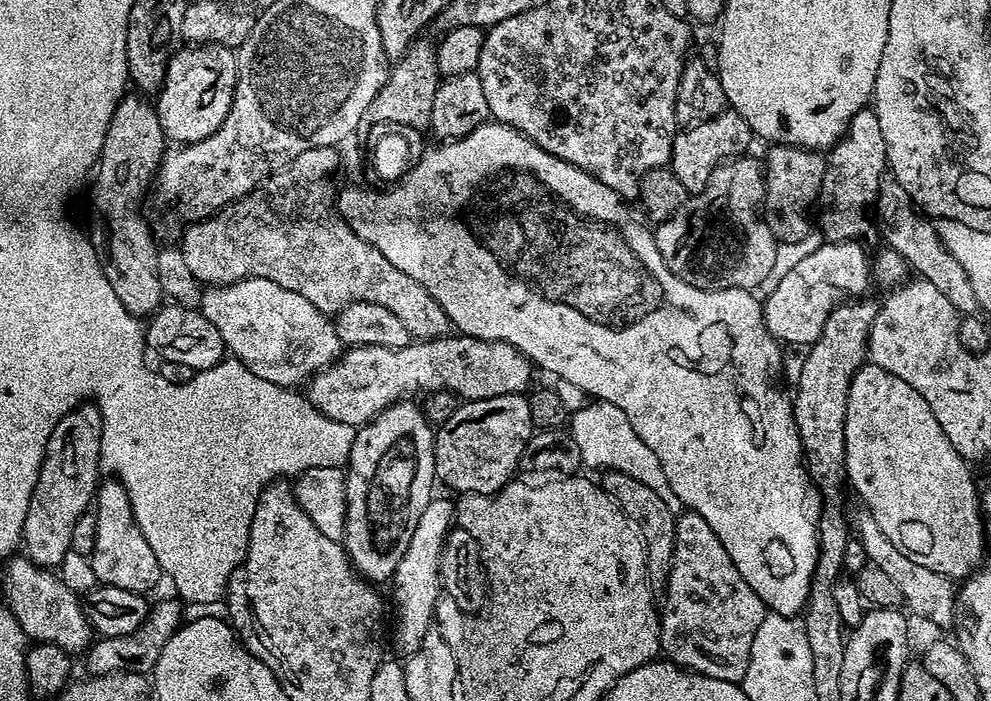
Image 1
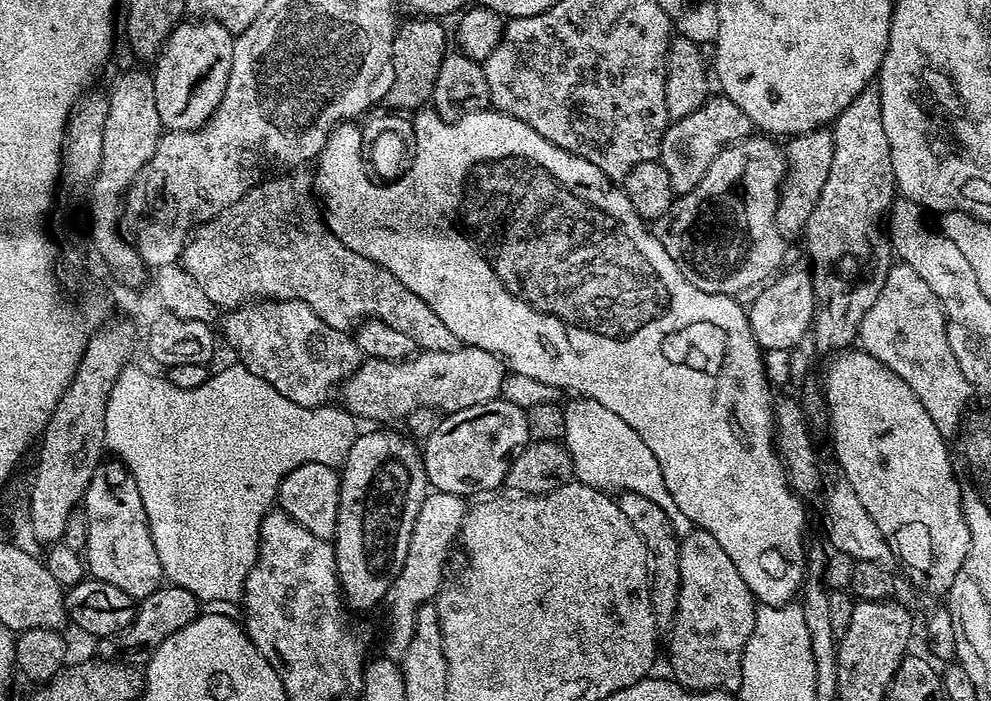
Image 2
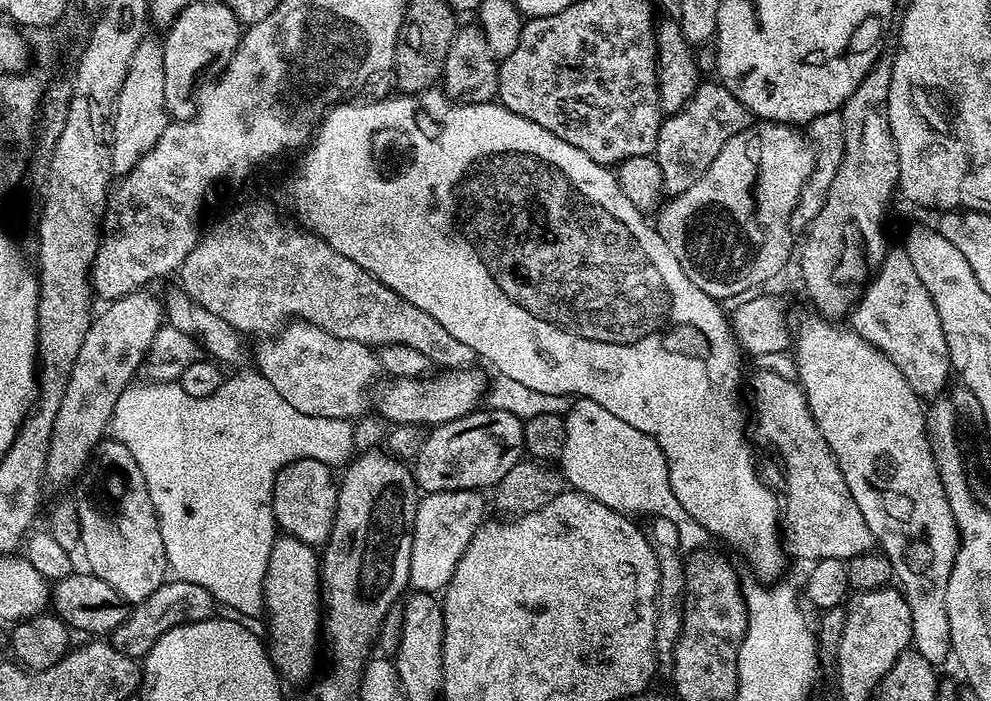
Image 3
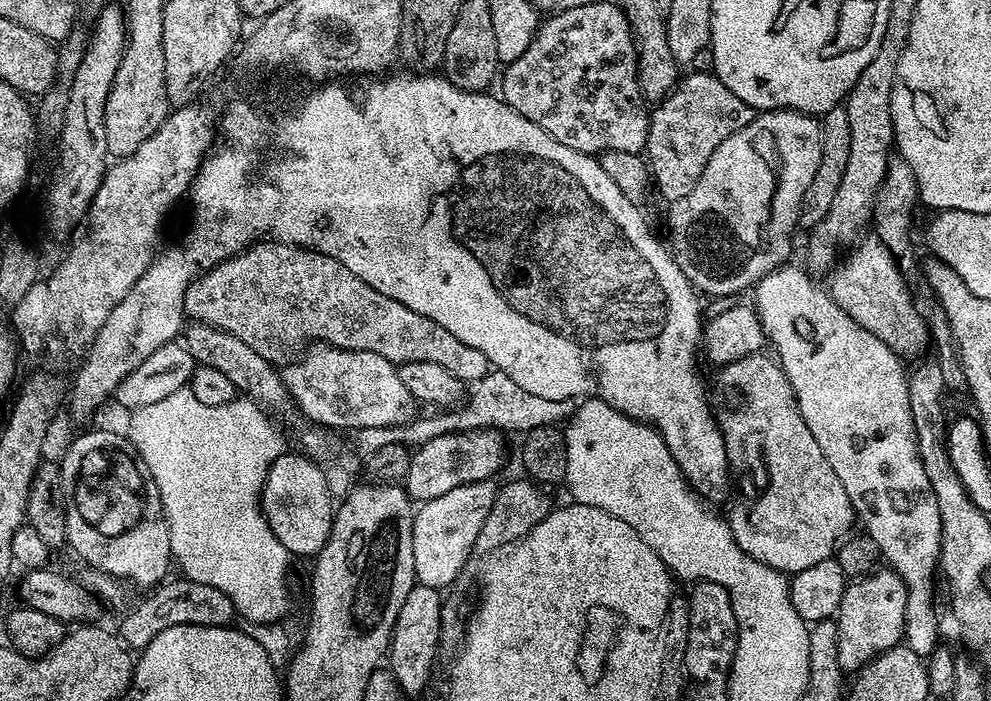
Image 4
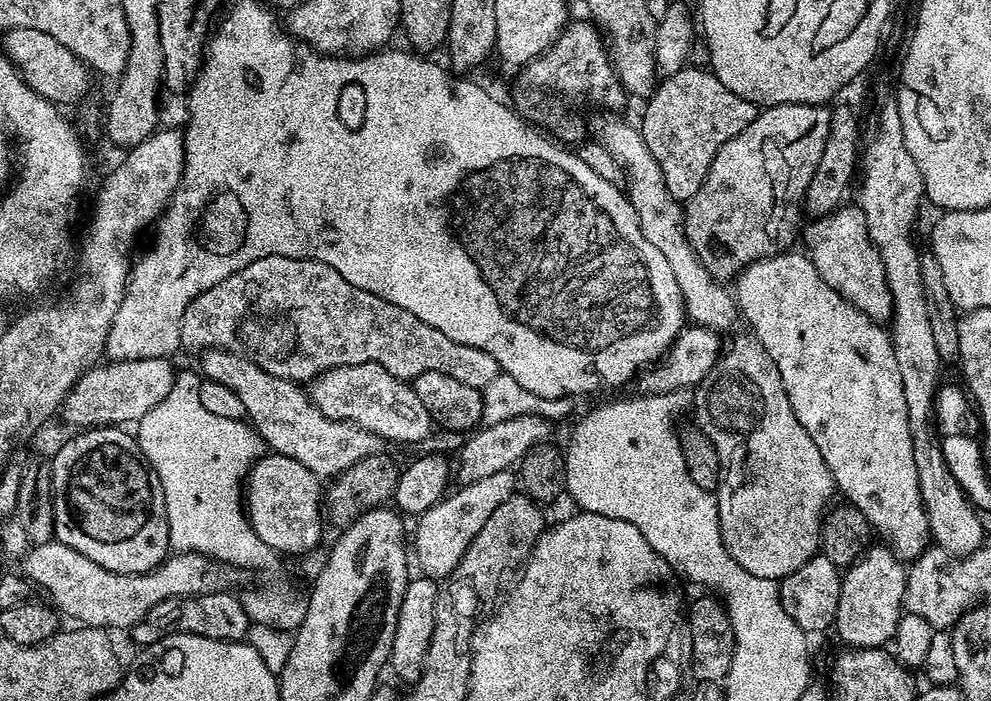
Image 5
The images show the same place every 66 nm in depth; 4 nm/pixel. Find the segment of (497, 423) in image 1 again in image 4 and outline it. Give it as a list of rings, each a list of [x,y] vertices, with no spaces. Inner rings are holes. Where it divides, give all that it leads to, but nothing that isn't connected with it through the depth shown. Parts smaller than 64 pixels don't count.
[[[477,428],[468,432],[452,432],[419,445],[411,455],[410,470],[402,482],[413,501],[423,502],[439,498],[454,486],[493,479],[504,464],[505,435],[499,429]]]

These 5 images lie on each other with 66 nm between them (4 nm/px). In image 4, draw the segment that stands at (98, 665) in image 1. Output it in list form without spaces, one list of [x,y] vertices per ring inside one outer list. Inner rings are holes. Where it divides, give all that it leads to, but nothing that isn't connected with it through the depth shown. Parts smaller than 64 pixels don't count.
[[[187,578],[169,579],[159,586],[153,587],[141,604],[136,604],[124,616],[118,627],[118,635],[125,645],[132,650],[142,650],[162,634],[162,630],[170,630],[170,626],[193,624],[194,626],[229,627],[236,616],[236,608],[222,590],[214,590],[214,586],[206,586],[202,582],[194,582]]]

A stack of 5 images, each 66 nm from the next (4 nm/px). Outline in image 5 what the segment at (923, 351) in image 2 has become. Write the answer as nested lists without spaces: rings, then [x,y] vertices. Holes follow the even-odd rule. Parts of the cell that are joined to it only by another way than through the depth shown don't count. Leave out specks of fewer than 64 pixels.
[[[841,206],[825,216],[809,219],[802,228],[802,244],[803,240],[808,247],[806,255],[826,286],[838,290],[842,298],[862,310],[862,314],[866,314],[871,320],[891,321],[892,295],[886,282],[886,270],[882,266],[880,252],[868,237],[864,214],[859,207]]]

